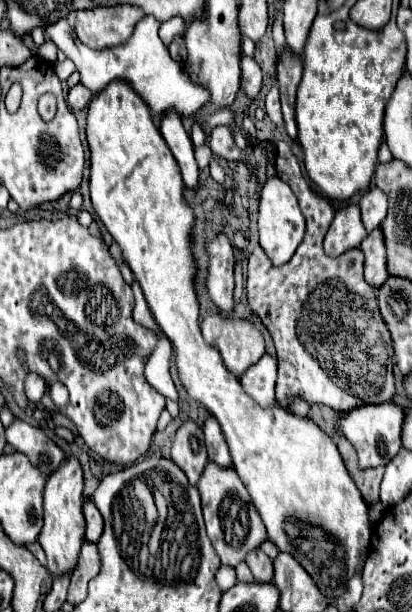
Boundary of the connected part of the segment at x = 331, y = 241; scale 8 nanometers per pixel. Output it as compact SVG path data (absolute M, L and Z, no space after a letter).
M351 203L335 213L335 219L325 235L325 253L329 257L339 257L349 249L359 247L365 237L367 237L367 231L361 223L359 207Z

